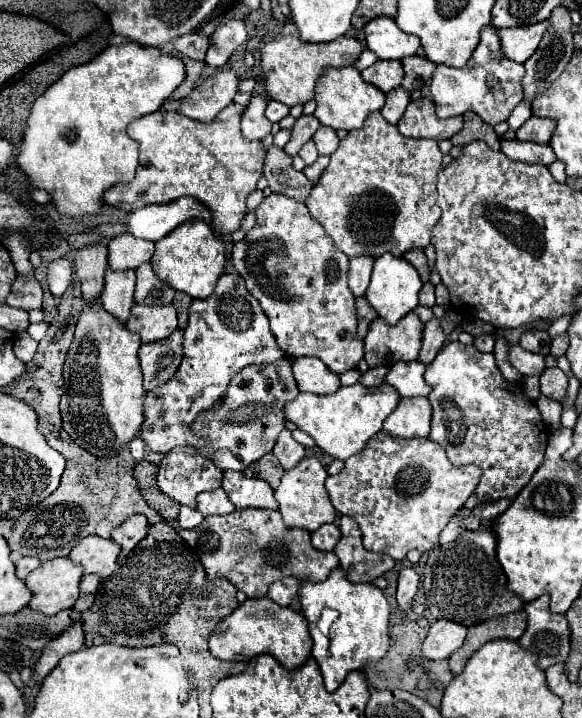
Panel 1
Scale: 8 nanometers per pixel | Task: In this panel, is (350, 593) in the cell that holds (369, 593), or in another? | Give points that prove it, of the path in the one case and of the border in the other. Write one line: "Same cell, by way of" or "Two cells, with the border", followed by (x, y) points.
Same cell, by way of (358, 601)

